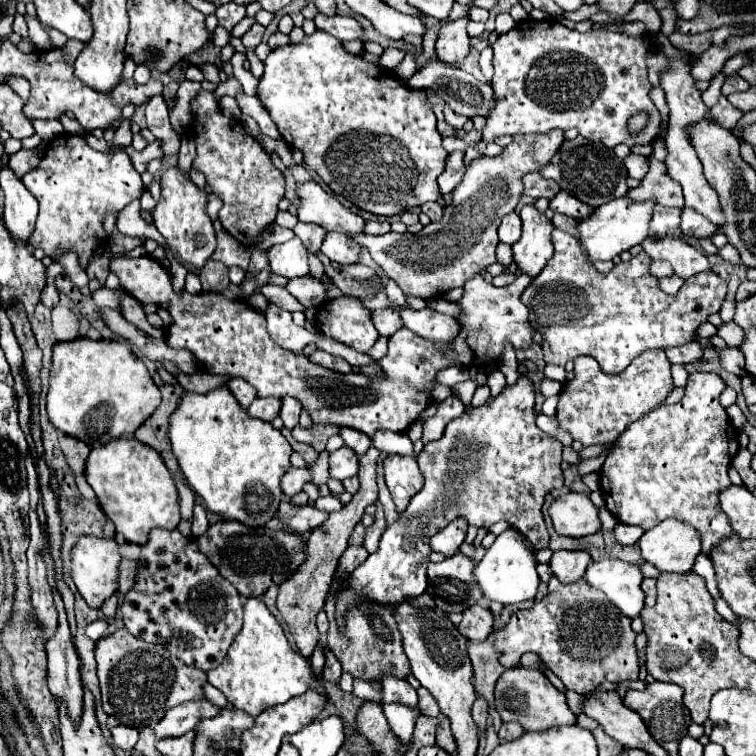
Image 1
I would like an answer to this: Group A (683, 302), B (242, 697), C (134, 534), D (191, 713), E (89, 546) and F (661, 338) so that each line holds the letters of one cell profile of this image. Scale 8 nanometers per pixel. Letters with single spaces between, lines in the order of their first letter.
A F
B
C
D
E

